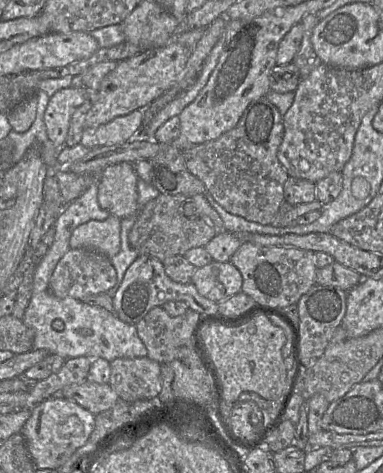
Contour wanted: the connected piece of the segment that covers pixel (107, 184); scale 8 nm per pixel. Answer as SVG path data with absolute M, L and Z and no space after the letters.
M121 162L106 167L98 183L100 207L121 220L133 215L137 210L138 179L132 163Z

